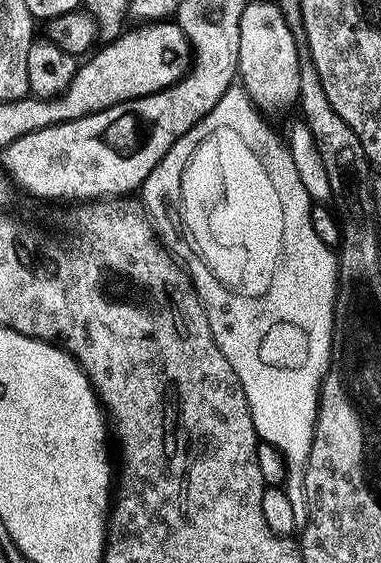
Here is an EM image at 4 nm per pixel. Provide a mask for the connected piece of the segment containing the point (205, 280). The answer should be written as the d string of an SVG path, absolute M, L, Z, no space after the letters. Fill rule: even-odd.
M232 86L221 102L217 102L217 106L199 119L169 148L169 153L157 162L157 166L153 166L153 174L145 178L141 189L141 204L146 215L159 225L166 222L167 207L177 203L179 192L181 194L183 222L202 256L195 254L190 258L188 273L206 310L205 318L209 318L213 342L217 342L217 350L221 350L233 366L245 390L255 433L264 445L272 444L283 455L283 464L287 467L285 491L293 510L293 522L301 526L307 521L303 475L313 442L319 387L331 360L339 261L332 245L317 238L311 221L312 200L298 175L287 144L275 134L270 123L259 128L259 160L267 164L267 172L259 168L259 160L255 160L254 154L243 145L243 140L231 132L218 132L205 142L198 140L204 133L203 128L215 128L215 124L259 124L264 119L264 113L247 97L247 92L242 87Z

